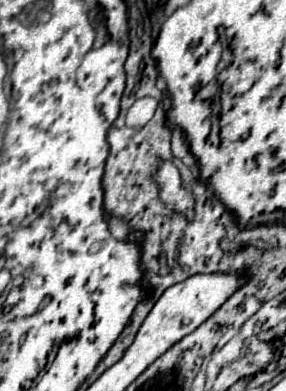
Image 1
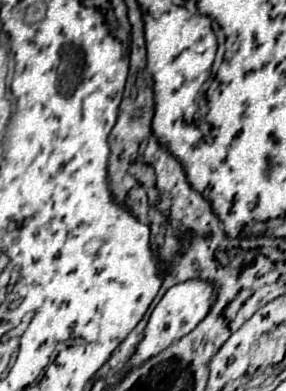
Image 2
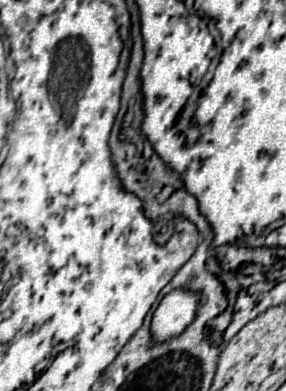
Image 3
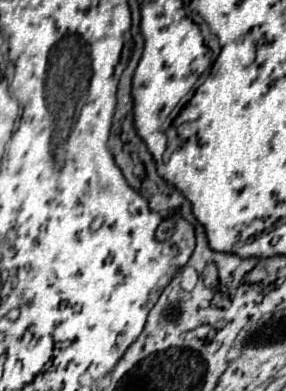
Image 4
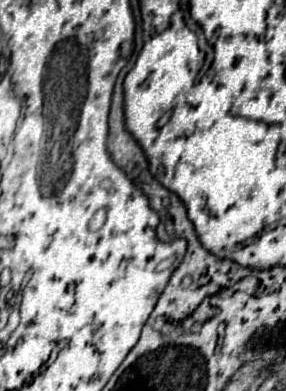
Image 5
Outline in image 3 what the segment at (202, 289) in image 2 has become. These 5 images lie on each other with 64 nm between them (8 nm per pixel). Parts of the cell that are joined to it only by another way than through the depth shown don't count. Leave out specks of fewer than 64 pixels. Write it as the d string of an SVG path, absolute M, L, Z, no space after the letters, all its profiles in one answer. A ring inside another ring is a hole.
M174 290L168 296L164 296L152 320L154 340L164 342L172 336L178 336L194 320L196 306L198 294L190 290Z

